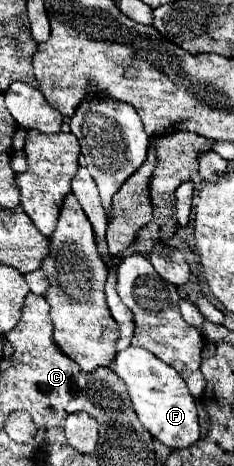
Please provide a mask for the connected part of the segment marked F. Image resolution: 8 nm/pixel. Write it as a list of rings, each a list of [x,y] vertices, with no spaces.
[[[128,347],[120,351],[110,365],[128,387],[128,395],[132,399],[134,411],[140,423],[170,449],[182,449],[200,439],[200,423],[196,411],[196,399],[190,395],[184,379],[164,361],[142,347]]]

